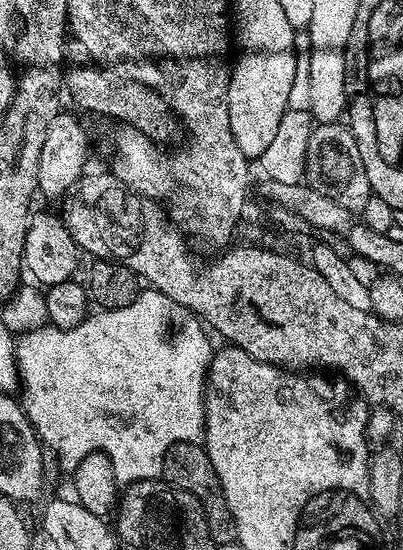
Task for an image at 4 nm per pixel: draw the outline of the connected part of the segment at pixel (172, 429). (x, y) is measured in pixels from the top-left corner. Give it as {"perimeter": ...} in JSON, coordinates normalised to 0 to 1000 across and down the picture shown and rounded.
{"perimeter":[[[355,525],[330,555],[278,565],[238,564],[218,571],[191,598],[154,602],[114,591],[40,615],[57,749],[97,793],[97,804],[146,833],[166,860],[184,860],[221,824],[253,820],[275,835],[288,880],[395,871],[404,862],[404,825],[419,809],[439,802],[491,805],[501,800],[509,773],[504,709],[514,704],[514,665],[524,662],[529,644],[526,611],[491,578],[462,576],[447,584],[424,616],[414,600],[434,571],[439,560],[427,544],[390,527]]]}

